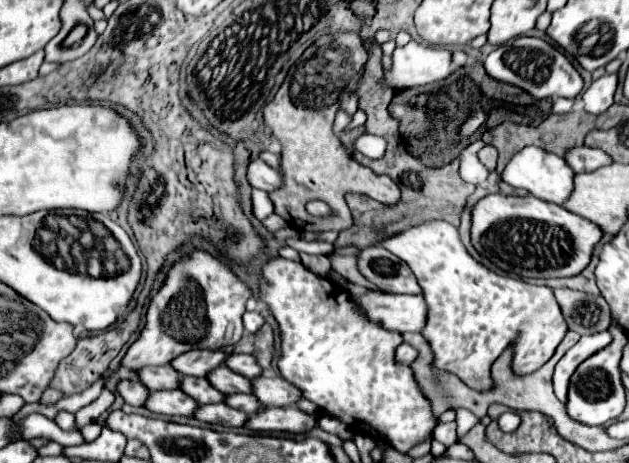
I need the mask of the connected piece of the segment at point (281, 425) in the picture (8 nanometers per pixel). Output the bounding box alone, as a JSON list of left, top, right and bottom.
[246,408,318,434]

